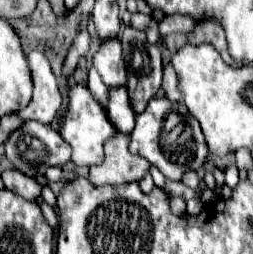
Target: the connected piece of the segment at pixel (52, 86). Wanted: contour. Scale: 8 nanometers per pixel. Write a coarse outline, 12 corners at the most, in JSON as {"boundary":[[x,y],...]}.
{"boundary":[[31,51],[33,99],[17,111],[23,121],[51,123],[63,103],[43,51]]}

